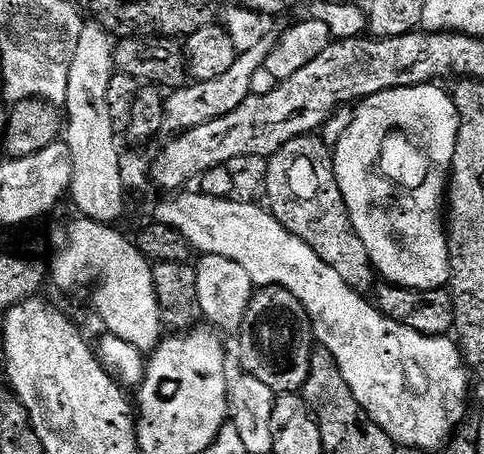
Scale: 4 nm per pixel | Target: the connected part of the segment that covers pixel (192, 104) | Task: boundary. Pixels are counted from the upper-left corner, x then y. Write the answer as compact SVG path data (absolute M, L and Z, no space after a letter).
M269 40L255 44L251 52L238 54L235 64L231 64L231 68L223 72L223 76L206 82L194 81L181 89L174 89L165 98L164 129L170 130L170 135L176 136L191 128L199 128L216 118L227 116L227 112L235 112L235 108L239 108L239 104L243 104L243 100L249 97L252 74L264 67L272 47L273 42Z

